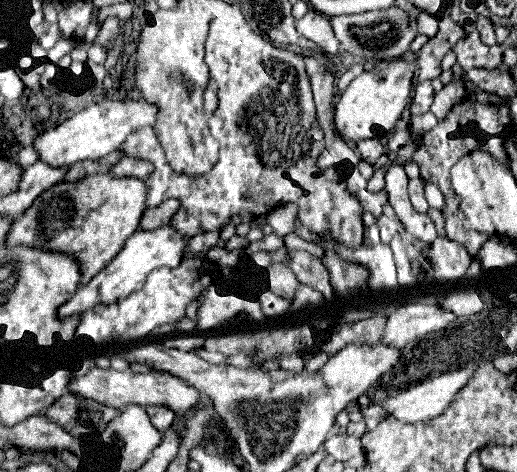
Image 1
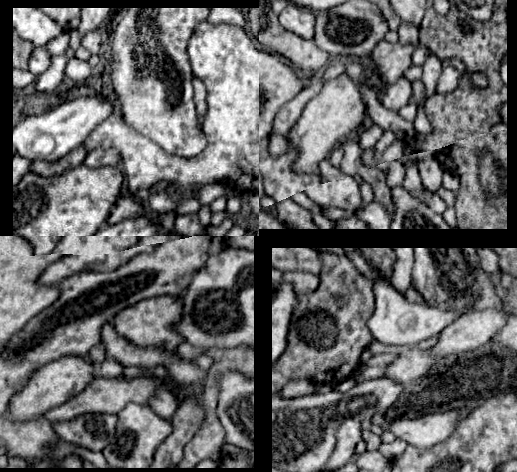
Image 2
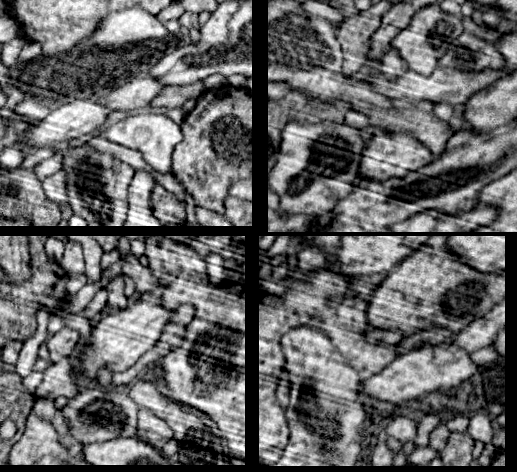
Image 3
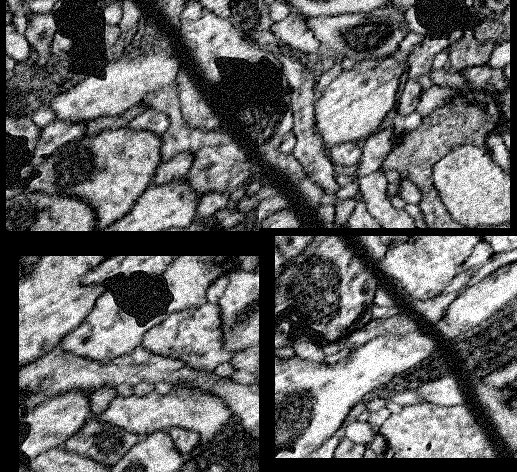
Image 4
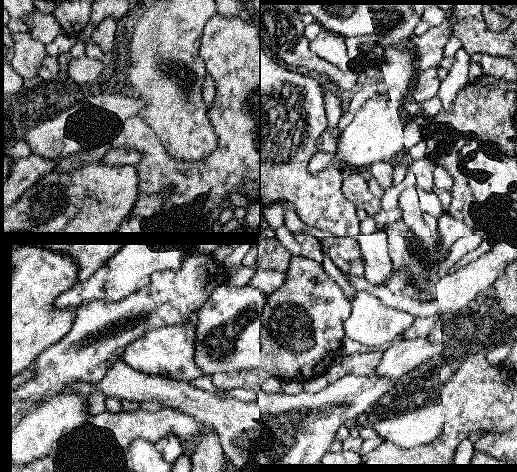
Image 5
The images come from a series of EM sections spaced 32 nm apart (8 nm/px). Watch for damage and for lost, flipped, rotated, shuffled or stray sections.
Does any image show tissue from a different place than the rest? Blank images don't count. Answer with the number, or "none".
none

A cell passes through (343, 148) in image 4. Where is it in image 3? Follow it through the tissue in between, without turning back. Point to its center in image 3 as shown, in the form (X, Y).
(116, 299)

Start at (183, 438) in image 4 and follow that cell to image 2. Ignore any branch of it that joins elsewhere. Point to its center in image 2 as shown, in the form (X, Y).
(165, 404)

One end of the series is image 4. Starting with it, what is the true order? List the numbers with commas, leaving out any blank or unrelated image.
4, 1, 5, 3, 2

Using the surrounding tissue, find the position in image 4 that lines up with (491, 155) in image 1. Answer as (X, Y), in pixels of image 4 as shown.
(478, 150)

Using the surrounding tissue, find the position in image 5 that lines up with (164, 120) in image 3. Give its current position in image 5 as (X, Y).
(362, 340)

